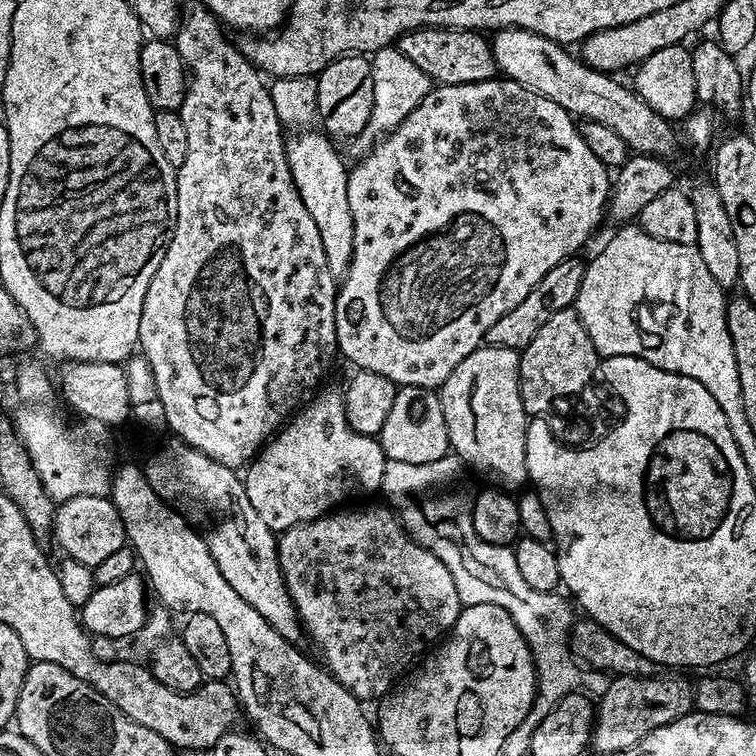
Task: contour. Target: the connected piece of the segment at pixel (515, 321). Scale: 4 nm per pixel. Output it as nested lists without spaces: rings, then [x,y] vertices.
[[[569,258],[558,262],[554,270],[546,270],[546,274],[542,274],[540,281],[532,287],[530,294],[526,294],[526,298],[522,298],[522,302],[518,302],[514,310],[506,310],[506,314],[502,314],[502,318],[498,318],[498,322],[494,322],[490,330],[486,330],[484,344],[493,348],[517,350],[530,346],[530,342],[534,342],[534,334],[538,334],[538,330],[546,326],[549,318],[554,318],[558,310],[566,310],[575,305],[578,298],[578,286],[582,286],[585,267],[583,259],[580,261],[580,258]]]

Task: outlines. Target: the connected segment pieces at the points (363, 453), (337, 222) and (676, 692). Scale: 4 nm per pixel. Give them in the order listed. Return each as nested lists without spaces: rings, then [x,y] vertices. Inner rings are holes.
[[[317,391],[316,401],[313,404],[305,403],[281,427],[280,431],[260,449],[254,462],[247,465],[242,476],[246,498],[250,498],[250,506],[258,510],[258,518],[262,518],[262,522],[266,522],[266,526],[270,526],[270,530],[277,534],[329,515],[337,506],[343,505],[340,503],[351,492],[379,493],[384,483],[386,457],[379,439],[358,434],[350,426],[344,409],[343,391],[324,391]]]
[[[300,130],[296,137],[287,141],[288,165],[294,178],[294,186],[302,198],[302,206],[314,218],[314,226],[318,226],[318,234],[322,237],[322,251],[326,254],[326,266],[334,278],[343,278],[348,273],[348,267],[354,254],[354,218],[350,214],[350,194],[348,193],[349,169],[344,168],[344,160],[336,153],[337,145],[321,131]]]
[[[653,674],[651,676],[617,676],[609,679],[608,688],[604,695],[599,697],[598,707],[594,712],[594,723],[590,733],[591,747],[593,749],[596,747],[600,752],[615,754],[618,750],[626,750],[630,746],[634,746],[642,738],[646,738],[646,734],[658,730],[658,726],[666,726],[670,722],[682,718],[687,712],[693,711],[693,685],[691,683],[687,684],[680,677],[683,675],[668,675],[672,676]]]

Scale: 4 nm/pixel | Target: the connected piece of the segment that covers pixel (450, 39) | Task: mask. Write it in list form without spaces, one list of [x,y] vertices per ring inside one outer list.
[[[419,28],[400,36],[396,47],[410,62],[414,62],[414,66],[418,66],[418,70],[428,75],[429,81],[437,85],[473,84],[479,80],[493,79],[498,72],[489,37],[479,31],[467,32],[465,28]]]

